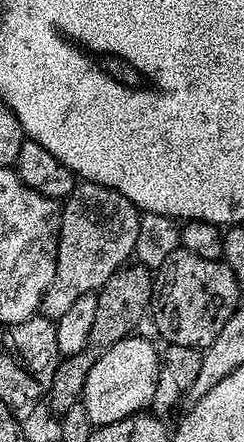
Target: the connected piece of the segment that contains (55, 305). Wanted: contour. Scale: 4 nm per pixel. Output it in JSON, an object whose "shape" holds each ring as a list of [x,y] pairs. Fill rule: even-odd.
{"shape":[[[89,181],[78,183],[72,194],[66,197],[61,209],[56,274],[38,308],[40,315],[54,322],[67,314],[79,298],[99,292],[112,274],[128,263],[134,255],[141,221],[140,209],[125,195],[111,187]]]}

